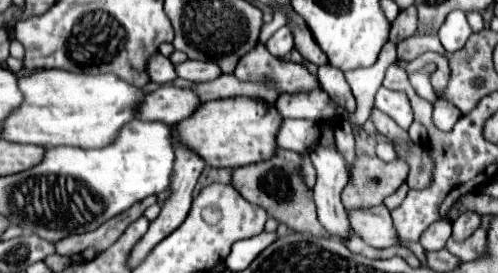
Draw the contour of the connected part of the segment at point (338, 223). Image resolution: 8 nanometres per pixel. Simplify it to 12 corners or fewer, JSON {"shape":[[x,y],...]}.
{"shape":[[336,143],[316,147],[314,203],[330,235],[346,239],[350,223],[340,203],[348,183]]}

